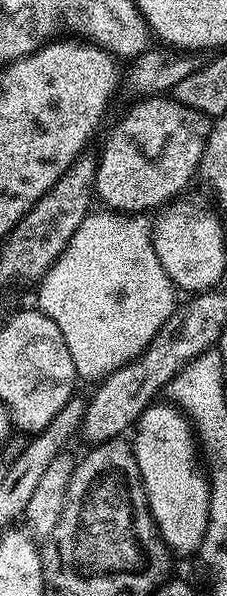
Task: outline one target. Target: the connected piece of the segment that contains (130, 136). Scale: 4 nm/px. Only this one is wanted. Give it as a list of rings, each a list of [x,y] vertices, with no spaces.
[[[146,97],[141,100],[138,115],[126,115],[106,139],[102,155],[97,156],[98,176],[94,189],[109,210],[119,213],[150,213],[169,204],[195,178],[201,155],[208,141],[211,120],[196,109]]]

